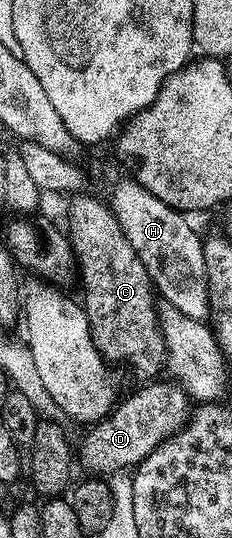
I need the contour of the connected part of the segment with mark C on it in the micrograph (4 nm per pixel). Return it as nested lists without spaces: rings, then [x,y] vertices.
[[[88,193],[72,194],[67,203],[67,227],[65,234],[71,241],[74,262],[79,263],[79,271],[83,274],[83,287],[87,290],[87,324],[91,326],[91,340],[103,354],[108,364],[124,363],[139,381],[151,381],[164,370],[166,359],[166,345],[163,340],[162,329],[159,325],[157,310],[157,292],[151,282],[145,265],[141,265],[141,257],[137,257],[137,249],[129,245],[129,237],[121,229],[110,206],[99,199],[94,199]]]

